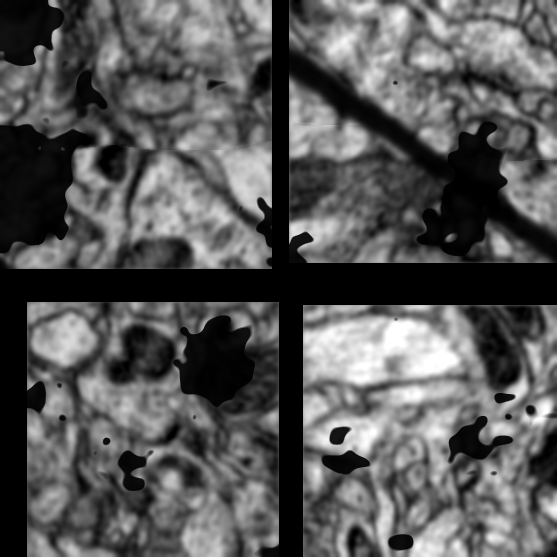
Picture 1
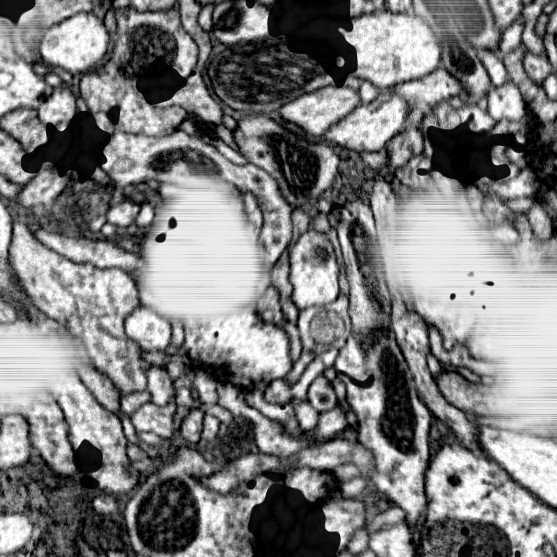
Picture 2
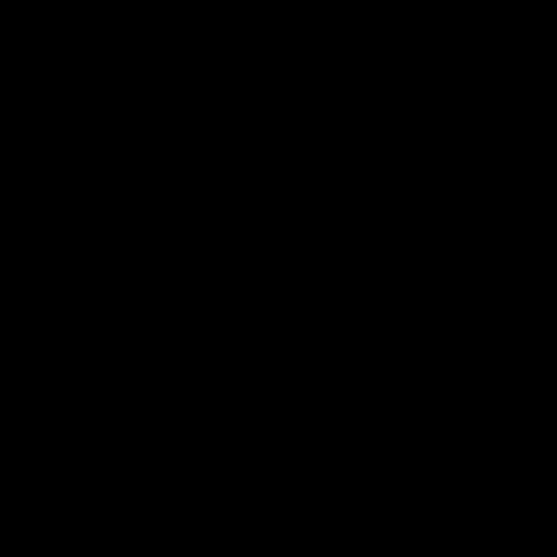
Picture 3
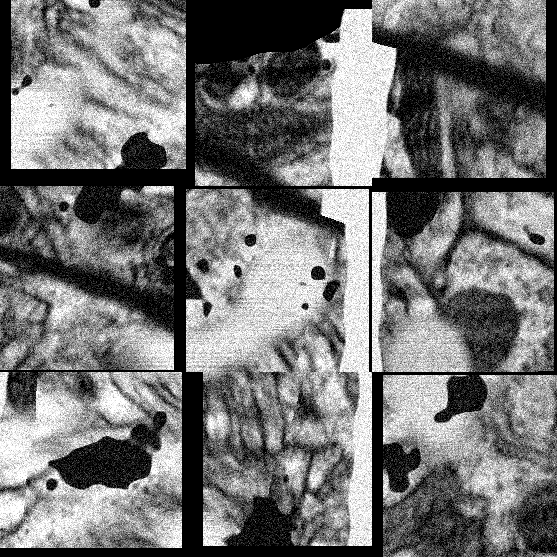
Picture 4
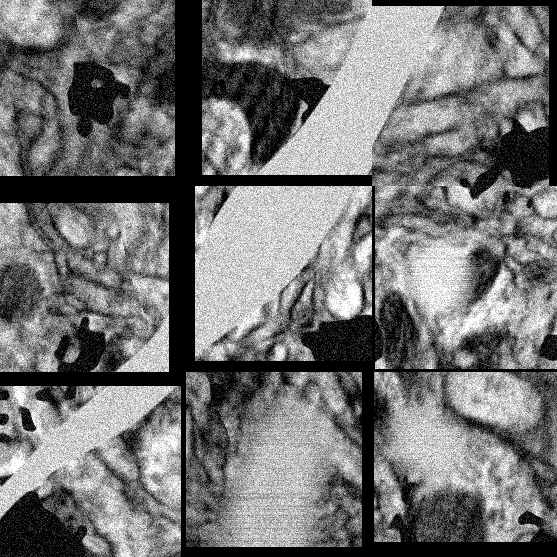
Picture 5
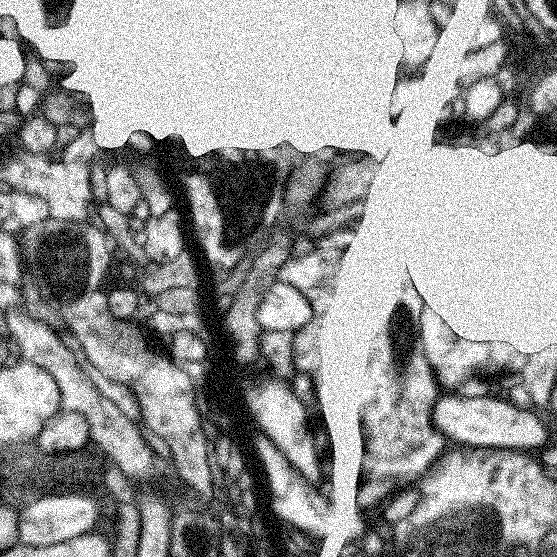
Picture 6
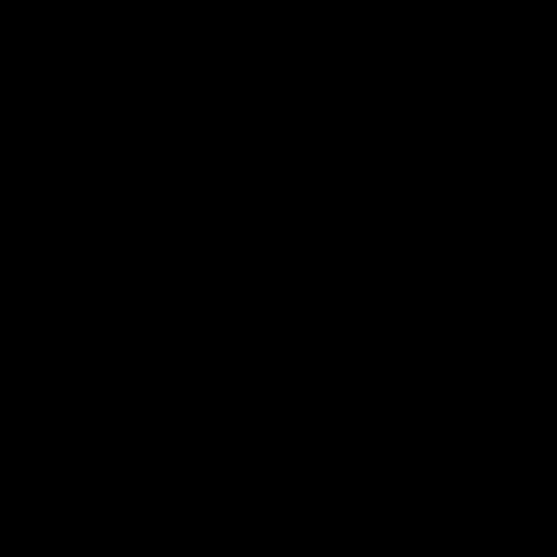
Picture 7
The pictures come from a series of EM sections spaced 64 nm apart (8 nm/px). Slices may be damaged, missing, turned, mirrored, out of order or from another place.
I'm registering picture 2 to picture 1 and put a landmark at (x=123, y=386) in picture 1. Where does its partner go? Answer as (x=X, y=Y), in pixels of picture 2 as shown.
(x=126, y=84)

